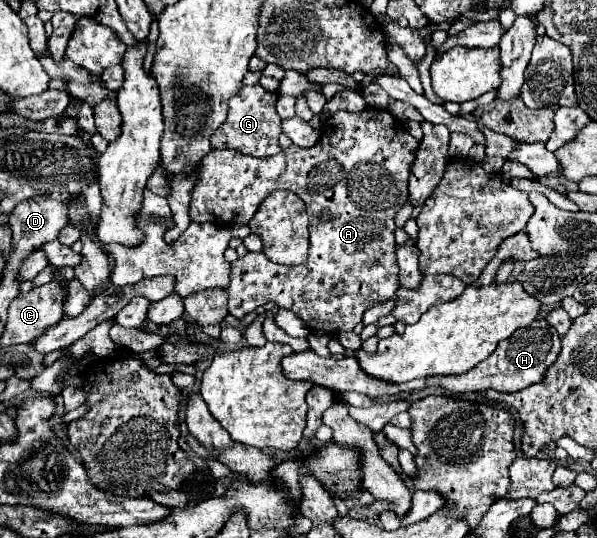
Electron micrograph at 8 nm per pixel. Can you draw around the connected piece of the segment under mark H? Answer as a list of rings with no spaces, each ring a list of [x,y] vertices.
[[[535,320],[531,326],[513,332],[507,340],[499,342],[495,352],[479,362],[473,370],[463,376],[443,376],[443,378],[425,378],[425,386],[441,386],[445,392],[481,392],[481,390],[497,390],[497,392],[515,392],[523,390],[537,380],[543,380],[547,368],[557,360],[561,352],[561,338],[545,320]]]

